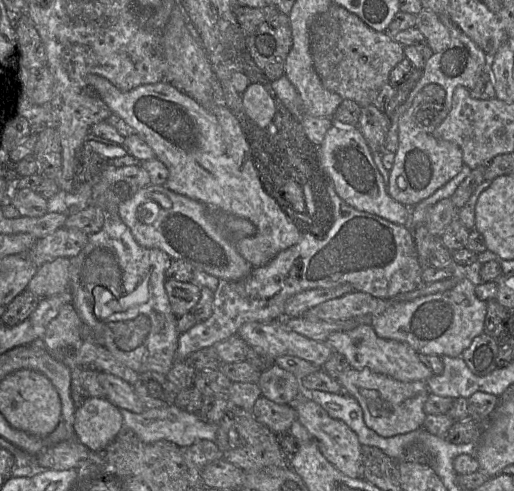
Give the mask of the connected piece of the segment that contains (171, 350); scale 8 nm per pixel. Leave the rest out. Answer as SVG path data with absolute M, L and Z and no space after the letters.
M107 215L102 230L89 235L86 246L70 259L69 288L77 314L94 334L95 341L138 374L157 372L166 375L175 363L180 336L177 331L178 318L172 312L165 291L165 273L171 261L172 258L160 249L141 247L119 216Z

